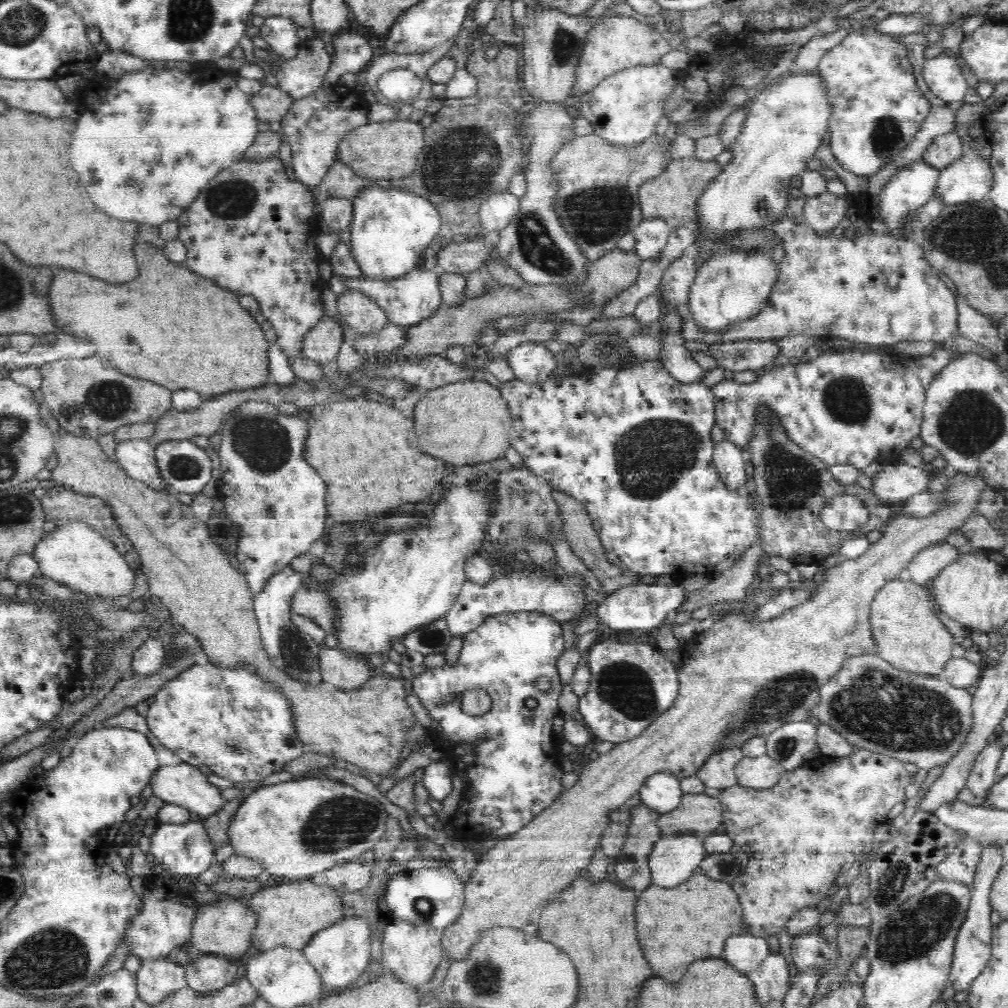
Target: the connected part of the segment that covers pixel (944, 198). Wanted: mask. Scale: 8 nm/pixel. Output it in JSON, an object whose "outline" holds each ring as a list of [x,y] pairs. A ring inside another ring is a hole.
{"outline":[[[973,149],[971,153],[967,152],[946,168],[941,169],[933,197],[938,197],[946,205],[979,201],[988,196],[993,180],[994,175],[991,174],[989,159],[984,159]]]}

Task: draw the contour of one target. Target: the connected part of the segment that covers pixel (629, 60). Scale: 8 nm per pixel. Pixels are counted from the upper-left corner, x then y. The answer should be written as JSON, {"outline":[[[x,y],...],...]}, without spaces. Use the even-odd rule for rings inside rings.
{"outline":[[[612,16],[598,20],[593,28],[590,28],[585,48],[583,49],[579,68],[577,70],[577,82],[571,93],[574,101],[580,96],[594,92],[598,85],[610,76],[618,72],[626,71],[633,67],[646,67],[660,64],[660,60],[671,52],[669,42],[662,39],[659,32],[649,26],[650,19],[637,21],[627,16]],[[646,24],[646,26],[643,26]]]}

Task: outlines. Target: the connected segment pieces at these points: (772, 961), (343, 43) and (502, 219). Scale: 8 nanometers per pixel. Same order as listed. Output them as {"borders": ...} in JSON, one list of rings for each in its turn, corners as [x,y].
{"borders":[[[[779,950],[770,953],[757,969],[746,975],[753,982],[758,1003],[766,1005],[784,999],[789,989],[787,982],[791,973],[792,966]]],[[[350,26],[340,34],[333,36],[334,56],[331,66],[321,88],[330,88],[346,73],[358,73],[367,69],[372,61],[372,46],[362,39],[360,34],[350,32]]],[[[509,191],[488,197],[479,209],[482,232],[501,231],[519,211],[520,200]]]]}

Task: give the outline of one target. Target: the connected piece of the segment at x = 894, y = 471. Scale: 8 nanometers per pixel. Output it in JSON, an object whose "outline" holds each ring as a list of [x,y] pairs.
{"outline":[[[902,463],[884,465],[872,478],[872,492],[882,504],[904,502],[912,496],[924,492],[932,479],[920,466],[915,467]]]}

